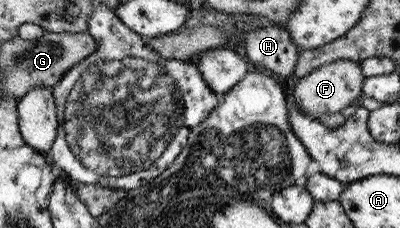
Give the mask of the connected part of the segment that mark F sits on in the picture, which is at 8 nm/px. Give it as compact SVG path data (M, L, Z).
M335 60L301 77L293 88L293 96L295 102L306 114L321 116L322 114L340 113L347 106L351 106L355 98L361 96L364 78L360 62Z

